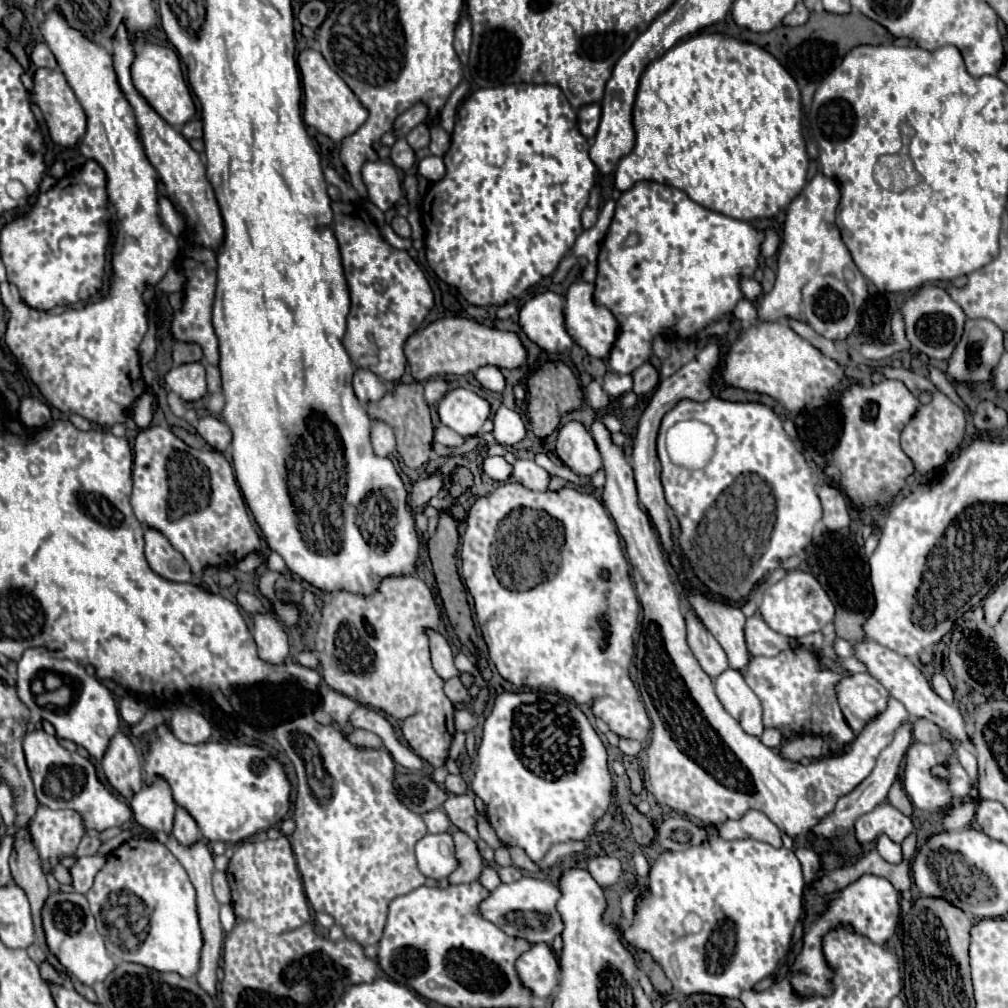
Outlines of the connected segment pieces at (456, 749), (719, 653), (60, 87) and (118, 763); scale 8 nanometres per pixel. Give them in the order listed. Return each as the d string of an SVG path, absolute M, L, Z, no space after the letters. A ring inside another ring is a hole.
M455 733L455 737L453 737L453 743L451 743L451 751L449 751L449 757L453 759L453 761L457 761L457 757L461 755L461 751L465 749L465 739L467 739L467 735L465 733Z
M695 613L687 615L687 643L697 657L701 669L711 679L717 679L725 669L729 669L725 651L721 649L717 639L705 629L705 625L695 617Z
M37 69L35 71L35 89L33 89L33 101L41 107L43 117L47 121L51 139L63 147L73 147L77 145L87 129L87 115L83 111L83 107L79 105L75 93L71 91L71 87L67 85L63 73L59 69Z
M117 731L117 735L109 741L105 757L101 759L101 767L109 783L127 799L131 799L133 793L143 785L143 761L129 733L125 731Z

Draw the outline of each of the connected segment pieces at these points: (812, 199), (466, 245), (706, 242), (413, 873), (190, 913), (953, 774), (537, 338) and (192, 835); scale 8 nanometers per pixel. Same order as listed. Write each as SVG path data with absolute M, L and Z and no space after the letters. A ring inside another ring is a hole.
M817 173L787 207L783 243L777 255L777 279L775 287L759 303L761 319L775 321L779 317L791 317L833 341L843 341L853 333L859 309L867 299L867 283L851 261L835 225L839 197L839 185L823 173Z
M515 83L515 85L497 87L497 89L473 91L459 109L455 131L451 135L451 147L445 153L443 161L447 167L447 175L439 183L431 183L431 187L427 189L427 193L423 197L421 209L419 209L421 221L425 225L427 261L429 261L431 269L439 275L439 279L457 287L459 293L469 303L475 303L479 307L487 307L487 305L503 305L505 301L515 299L525 289L539 283L541 279L549 277L557 269L559 261L569 253L575 239L583 231L581 229L581 211L585 209L585 205L589 201L589 193L595 185L595 171L597 171L597 167L593 165L593 161L589 157L589 143L581 135L581 131L577 129L577 115L571 109L569 101L565 99L563 91L555 85L529 85L529 83Z
M651 181L637 183L633 189L625 191L617 201L615 219L601 245L595 281L595 303L611 309L621 327L617 343L607 359L609 369L619 375L633 373L649 359L651 341L655 335L667 333L677 337L695 337L697 331L713 323L719 315L731 313L737 301L743 299L739 277L753 275L757 269L761 241L763 233L757 231L751 223L705 209L671 185ZM631 233L639 235L639 243L633 247L623 247Z
M301 715L281 723L273 729L273 735L295 765L299 779L293 815L297 829L289 841L303 877L305 895L313 911L331 915L335 923L345 929L347 937L359 941L363 947L375 945L385 929L389 903L425 883L425 875L417 869L415 859L415 845L427 835L423 817L401 805L393 793L397 769L389 751L355 747L339 729L319 725L313 715Z
M133 837L107 855L105 867L97 873L93 887L85 895L97 919L97 929L105 939L107 951L117 961L139 963L157 971L175 971L181 977L195 977L201 963L203 933L197 913L197 893L175 855L157 839Z
M951 759L951 767L949 769L935 767L933 773L939 775L939 777L949 777L951 791L953 791L955 797L961 797L961 799L967 799L969 797L969 793L971 793L971 781L969 781L965 769L959 765L957 759Z
M553 291L529 299L519 313L519 323L527 337L547 353L559 353L573 345L565 325L563 299Z
M177 807L177 811L175 811L173 835L175 835L177 841L181 841L183 845L191 845L191 843L195 843L195 841L201 837L197 823L195 823L193 817L189 815L189 811L183 809L183 807Z

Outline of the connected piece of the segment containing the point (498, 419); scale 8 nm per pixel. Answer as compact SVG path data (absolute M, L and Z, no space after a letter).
M505 405L499 407L499 411L497 411L495 417L493 417L493 423L495 423L493 435L495 435L497 443L501 443L501 445L507 445L507 447L517 445L517 443L523 441L525 435L527 435L523 417L521 417L517 411L507 409Z

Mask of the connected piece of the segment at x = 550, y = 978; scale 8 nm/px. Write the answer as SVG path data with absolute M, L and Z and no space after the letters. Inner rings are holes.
M533 945L517 959L515 967L523 985L529 987L535 997L547 999L555 993L559 985L559 963L549 945Z

